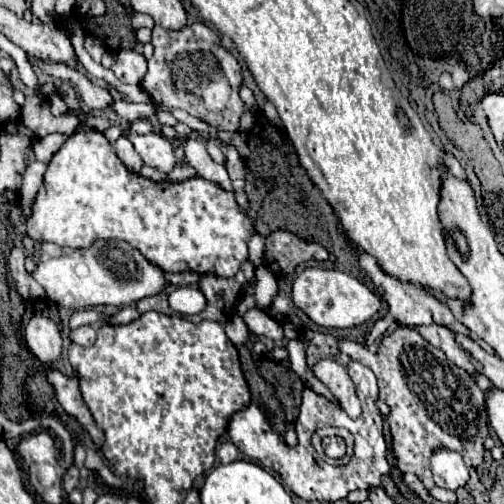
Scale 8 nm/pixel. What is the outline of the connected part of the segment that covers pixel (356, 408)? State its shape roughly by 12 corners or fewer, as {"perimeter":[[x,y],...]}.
{"perimeter":[[324,359],[314,375],[332,391],[350,417],[362,409],[342,365]]}

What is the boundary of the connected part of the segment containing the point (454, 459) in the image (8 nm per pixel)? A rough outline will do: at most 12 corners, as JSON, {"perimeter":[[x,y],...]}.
{"perimeter":[[446,449],[432,455],[434,483],[460,489],[468,481],[462,455]]}

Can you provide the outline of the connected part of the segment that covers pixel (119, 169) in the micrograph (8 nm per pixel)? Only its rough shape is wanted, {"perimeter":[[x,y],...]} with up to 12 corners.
{"perimeter":[[100,131],[54,153],[34,241],[124,239],[162,271],[234,277],[234,193],[126,169]]}

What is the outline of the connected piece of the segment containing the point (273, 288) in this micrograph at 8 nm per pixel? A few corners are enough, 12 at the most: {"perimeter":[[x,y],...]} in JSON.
{"perimeter":[[256,267],[256,305],[268,309],[278,295],[276,275]]}

